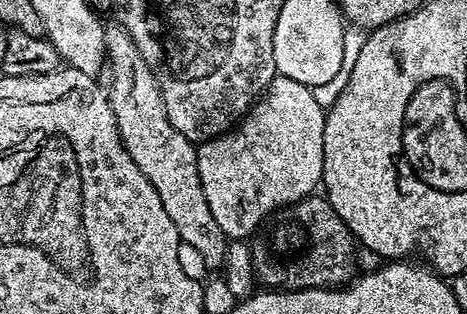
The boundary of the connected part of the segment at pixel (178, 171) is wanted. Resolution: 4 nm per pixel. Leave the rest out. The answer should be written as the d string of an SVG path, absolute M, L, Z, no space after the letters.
M123 30L117 31L117 36L105 35L104 50L106 76L108 72L106 95L122 146L130 158L134 158L134 166L142 170L150 186L158 190L158 198L162 198L162 206L166 206L166 214L170 214L174 230L178 230L181 245L185 249L193 248L206 267L223 269L230 240L222 226L214 222L214 214L210 214L210 205L206 203L202 180L198 178L197 145L170 126L170 118L162 102L162 90L158 90L158 82L150 66L146 66L146 60L138 54L138 46L134 46L132 39Z

